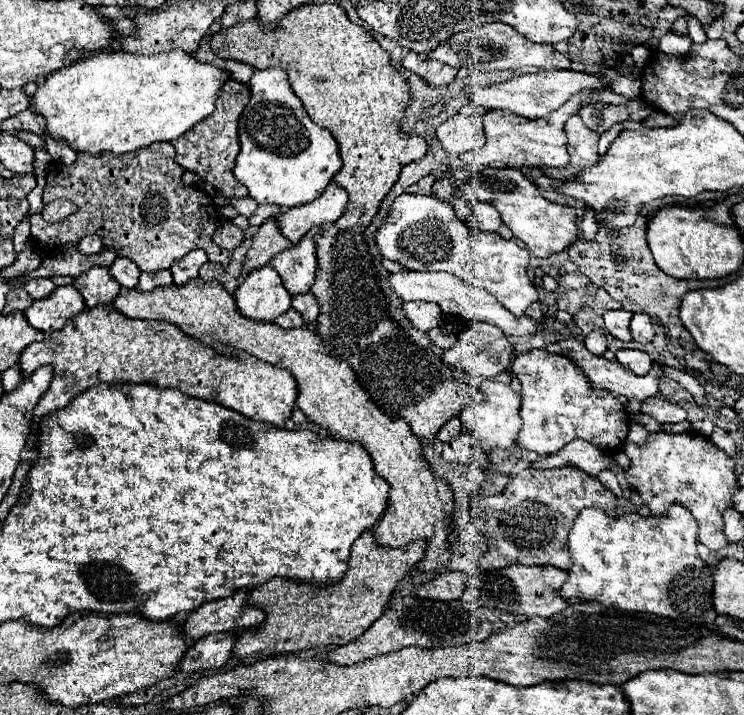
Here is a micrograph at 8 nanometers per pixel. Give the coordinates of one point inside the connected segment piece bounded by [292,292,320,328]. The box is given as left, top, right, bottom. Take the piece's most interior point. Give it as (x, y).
(307, 305)

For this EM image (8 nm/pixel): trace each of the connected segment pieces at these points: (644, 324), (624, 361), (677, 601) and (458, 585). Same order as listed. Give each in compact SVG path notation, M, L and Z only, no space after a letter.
M634 314L632 322L630 322L630 332L632 332L632 338L636 342L642 342L642 344L648 344L654 340L654 330L652 330L652 322L648 318L648 314Z
M618 350L618 352L616 352L616 360L618 360L624 368L632 370L632 372L638 374L638 376L644 376L644 374L650 370L650 366L652 366L650 354L642 352L642 350Z
M672 504L664 516L626 512L616 518L584 508L568 538L572 568L558 594L584 602L596 600L616 610L712 624L718 616L712 606L712 568L700 558L696 544L698 522L682 504Z
M450 570L450 572L436 576L430 582L418 584L416 594L422 598L430 598L430 600L458 600L458 598L462 598L464 582L466 582L464 572Z

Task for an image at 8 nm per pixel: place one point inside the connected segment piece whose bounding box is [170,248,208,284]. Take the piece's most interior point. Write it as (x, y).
(186, 268)

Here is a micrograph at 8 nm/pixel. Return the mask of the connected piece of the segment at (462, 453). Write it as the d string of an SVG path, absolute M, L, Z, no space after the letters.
M462 432L458 438L454 438L454 440L444 444L442 458L448 460L448 462L458 462L460 464L470 456L472 444L478 444L478 440L474 436L470 436L468 432Z

